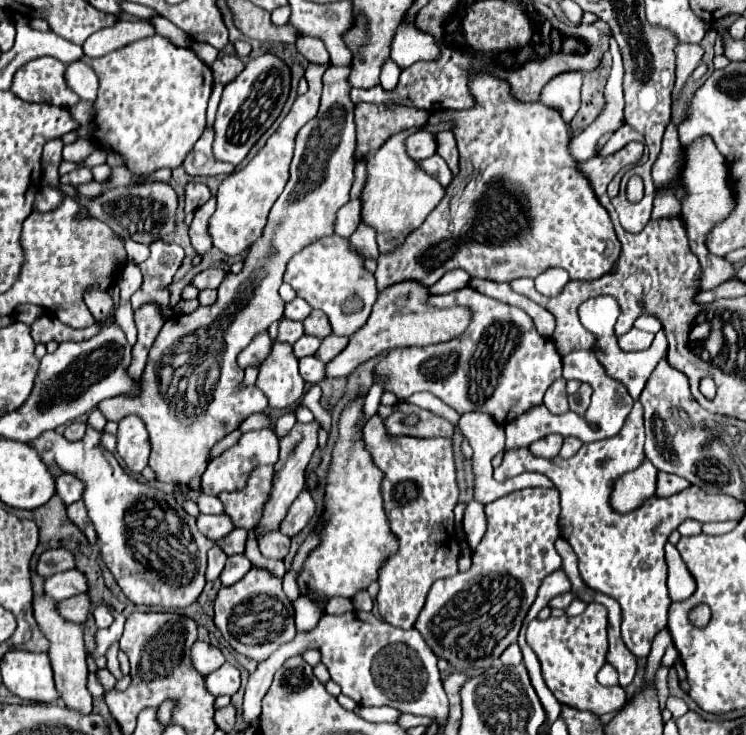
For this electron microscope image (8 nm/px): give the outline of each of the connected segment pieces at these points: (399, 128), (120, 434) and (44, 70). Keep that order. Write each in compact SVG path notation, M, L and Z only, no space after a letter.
M375 104L355 106L355 126L357 126L357 150L355 160L363 160L377 152L393 134L409 130L413 126L427 124L427 112L417 108L381 108Z
M125 416L117 430L117 454L125 460L127 468L139 474L149 460L149 434L137 416Z
M45 56L31 60L15 72L11 92L25 102L47 102L71 108L79 102L79 98L65 86L63 72L65 64L55 58Z

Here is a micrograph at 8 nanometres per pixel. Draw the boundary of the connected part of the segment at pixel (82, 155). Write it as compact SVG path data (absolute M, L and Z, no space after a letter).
M77 138L73 144L67 144L67 146L63 148L63 160L83 162L93 150L95 150L95 146L91 144L91 140L87 140L87 138Z

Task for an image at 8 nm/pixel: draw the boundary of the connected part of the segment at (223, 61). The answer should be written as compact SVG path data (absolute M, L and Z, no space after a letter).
M223 56L211 64L213 78L219 84L229 84L239 76L239 72L243 72L243 68L245 68L245 62L241 62L237 56Z

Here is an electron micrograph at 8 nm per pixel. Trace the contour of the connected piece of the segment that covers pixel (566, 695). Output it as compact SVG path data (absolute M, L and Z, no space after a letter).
M595 602L588 604L587 610L575 618L549 616L547 620L535 618L529 622L527 644L541 662L545 684L561 704L567 704L577 710L587 710L597 716L615 712L625 704L627 696L621 686L607 688L597 682L597 672L607 662L605 660L608 650L607 629L607 609Z

